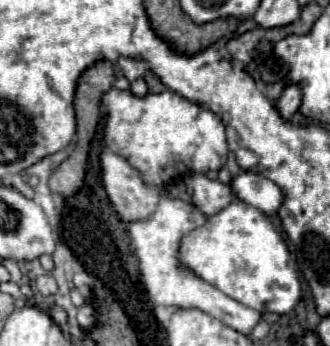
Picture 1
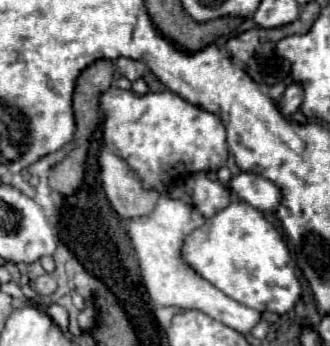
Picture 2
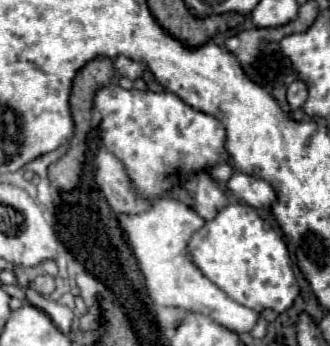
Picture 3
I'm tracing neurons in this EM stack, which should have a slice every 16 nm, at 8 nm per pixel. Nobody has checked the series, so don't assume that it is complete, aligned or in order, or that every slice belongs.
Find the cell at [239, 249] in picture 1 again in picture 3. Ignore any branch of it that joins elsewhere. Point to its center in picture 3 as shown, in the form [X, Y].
[239, 252]

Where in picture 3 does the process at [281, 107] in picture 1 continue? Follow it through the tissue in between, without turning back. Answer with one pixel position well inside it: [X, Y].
[296, 96]

